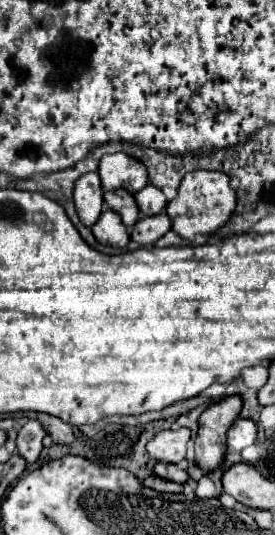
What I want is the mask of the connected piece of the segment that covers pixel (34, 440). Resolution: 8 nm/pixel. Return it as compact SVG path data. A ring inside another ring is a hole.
M29 419L19 435L17 435L17 449L19 449L19 455L23 455L27 459L27 463L33 463L37 461L41 449L43 449L43 437L45 437L45 429L41 427L41 423L37 419Z

